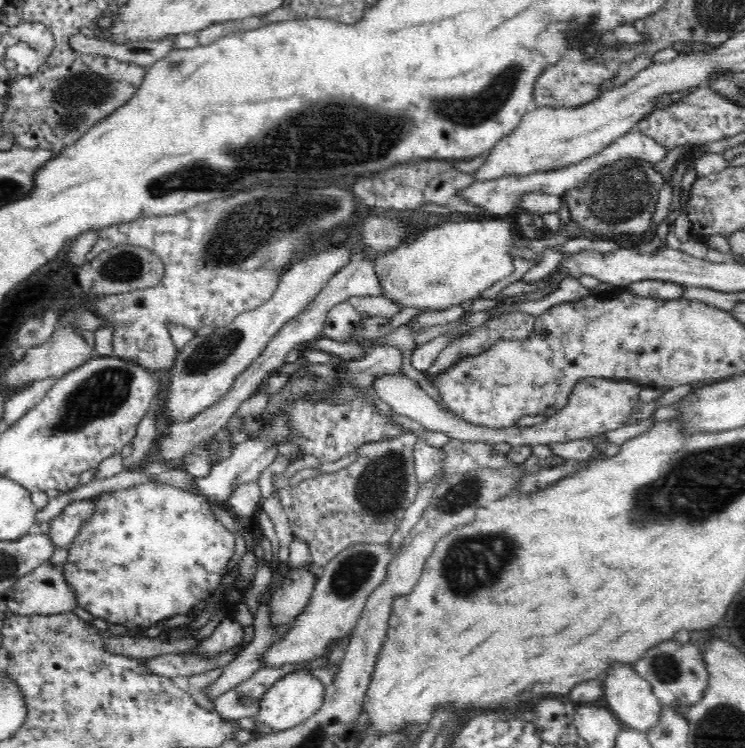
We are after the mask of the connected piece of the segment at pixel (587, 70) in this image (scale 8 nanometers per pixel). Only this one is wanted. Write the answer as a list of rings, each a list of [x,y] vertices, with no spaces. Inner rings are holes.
[[[566,50],[560,60],[546,65],[537,74],[536,80],[533,81],[534,106],[572,108],[597,100],[601,93],[611,88],[611,85],[604,85],[604,77],[608,75],[609,72],[604,67],[581,63],[580,55],[577,52]]]

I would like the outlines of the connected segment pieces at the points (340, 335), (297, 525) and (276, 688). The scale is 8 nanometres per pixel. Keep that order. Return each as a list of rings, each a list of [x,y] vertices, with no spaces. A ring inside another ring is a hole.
[[[348,301],[333,305],[328,311],[321,336],[338,342],[348,342],[354,328],[362,322],[362,315]]]
[[[416,436],[364,444],[358,448],[358,460],[348,468],[323,474],[322,478],[302,480],[292,488],[281,485],[278,498],[288,515],[294,536],[308,542],[311,559],[316,564],[324,568],[332,556],[350,545],[380,544],[390,540],[418,494],[413,461],[416,444]],[[356,494],[362,504],[356,504]]]
[[[298,670],[279,678],[274,686],[262,696],[260,702],[260,720],[276,730],[286,730],[304,722],[316,712],[321,710],[324,702],[324,688],[318,677],[312,675],[310,670]]]

